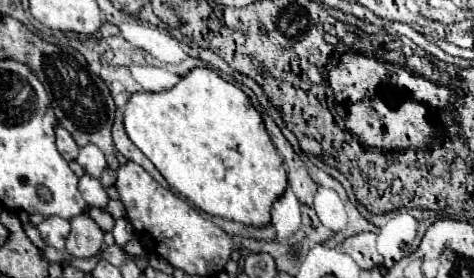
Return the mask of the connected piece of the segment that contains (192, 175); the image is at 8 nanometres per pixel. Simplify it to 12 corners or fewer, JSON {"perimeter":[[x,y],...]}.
{"perimeter":[[194,67],[126,103],[130,141],[204,213],[286,189],[248,95]]}

